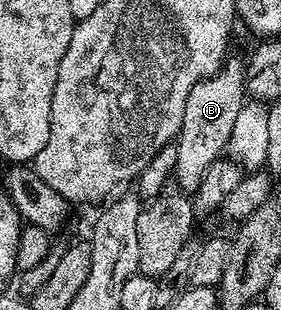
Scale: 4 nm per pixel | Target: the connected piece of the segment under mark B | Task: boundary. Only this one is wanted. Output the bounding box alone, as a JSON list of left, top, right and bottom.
[172,60,247,195]

